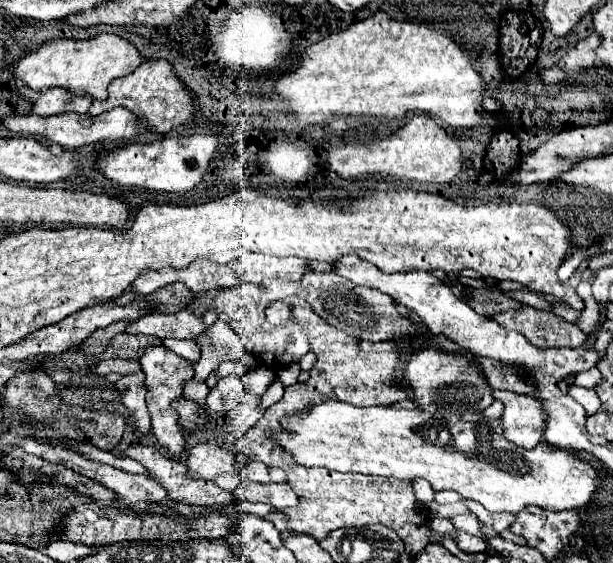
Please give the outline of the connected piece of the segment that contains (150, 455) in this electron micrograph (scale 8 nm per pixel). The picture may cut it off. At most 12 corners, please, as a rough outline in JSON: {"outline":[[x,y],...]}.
{"outline":[[133,445],[137,459],[167,489],[187,505],[219,507],[233,493],[215,481],[187,477],[185,461],[169,459],[147,445]]}

